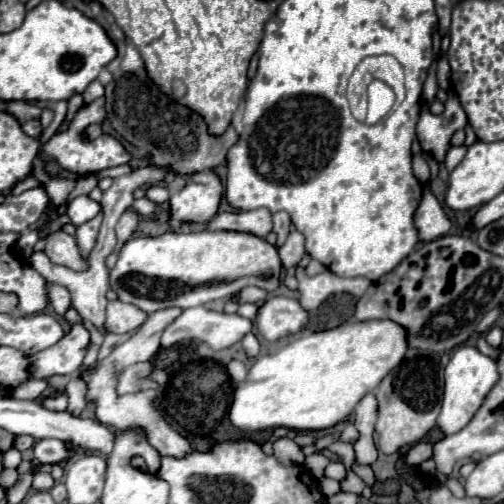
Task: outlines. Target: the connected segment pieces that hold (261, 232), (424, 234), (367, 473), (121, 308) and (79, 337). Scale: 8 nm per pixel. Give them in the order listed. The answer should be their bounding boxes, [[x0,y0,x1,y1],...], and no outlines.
[[209,208,273,238],[415,188,449,242],[352,462,376,487],[105,300,147,334],[29,306,89,378]]

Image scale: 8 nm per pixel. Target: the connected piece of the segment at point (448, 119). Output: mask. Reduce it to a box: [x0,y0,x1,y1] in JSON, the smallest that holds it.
[417,94,467,162]

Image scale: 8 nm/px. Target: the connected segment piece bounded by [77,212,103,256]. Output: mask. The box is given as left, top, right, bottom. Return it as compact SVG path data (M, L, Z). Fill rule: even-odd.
M99 212L95 218L87 220L85 224L81 224L77 228L77 246L79 246L79 250L81 250L83 256L87 256L93 250L95 242L97 242L101 220L103 220L103 212Z

